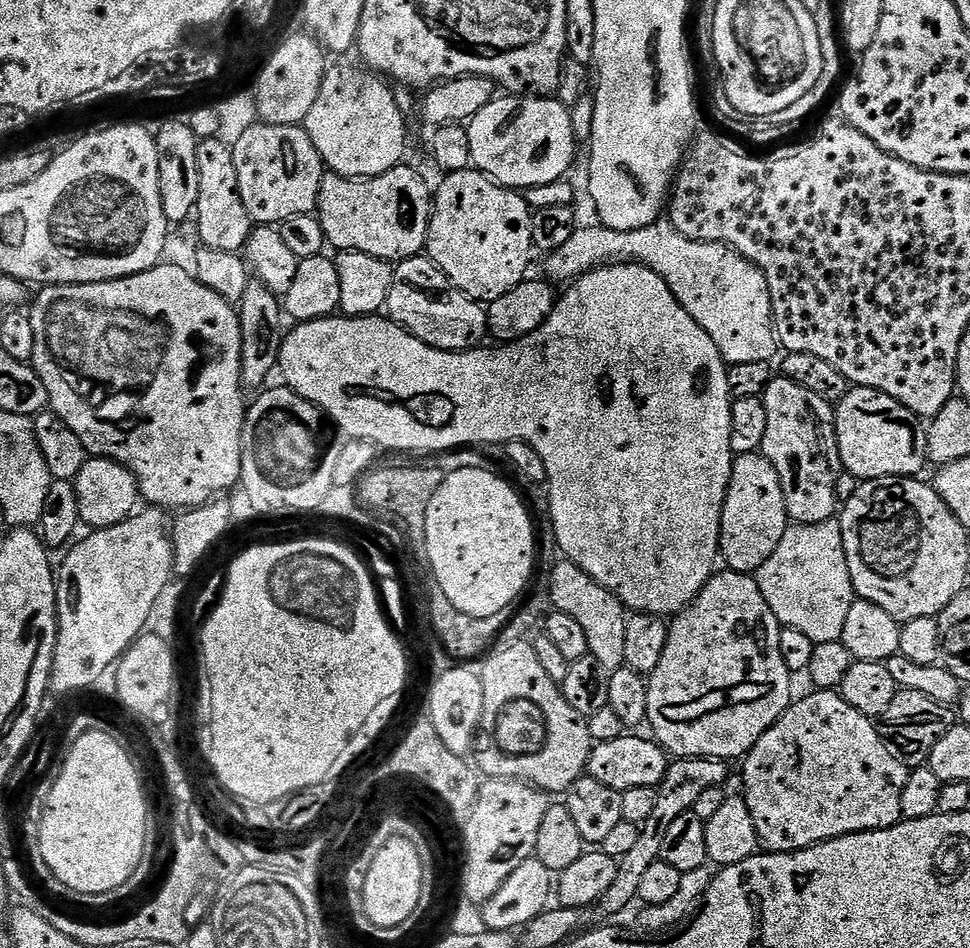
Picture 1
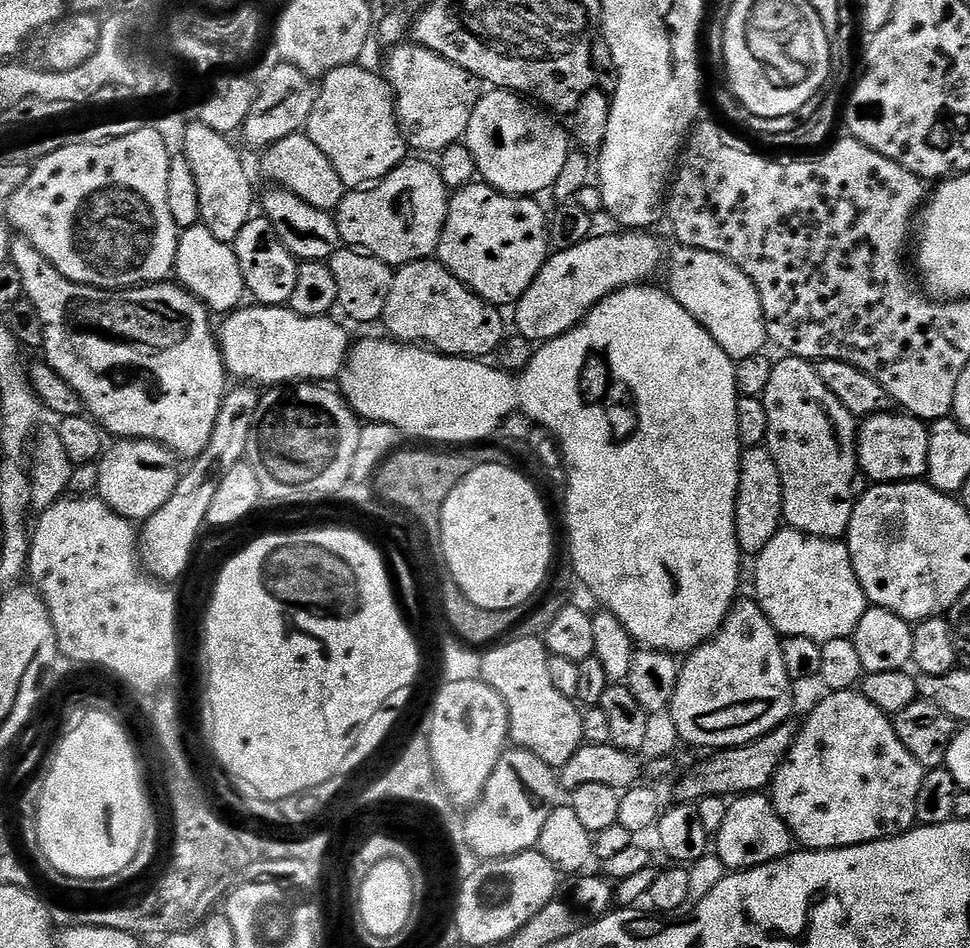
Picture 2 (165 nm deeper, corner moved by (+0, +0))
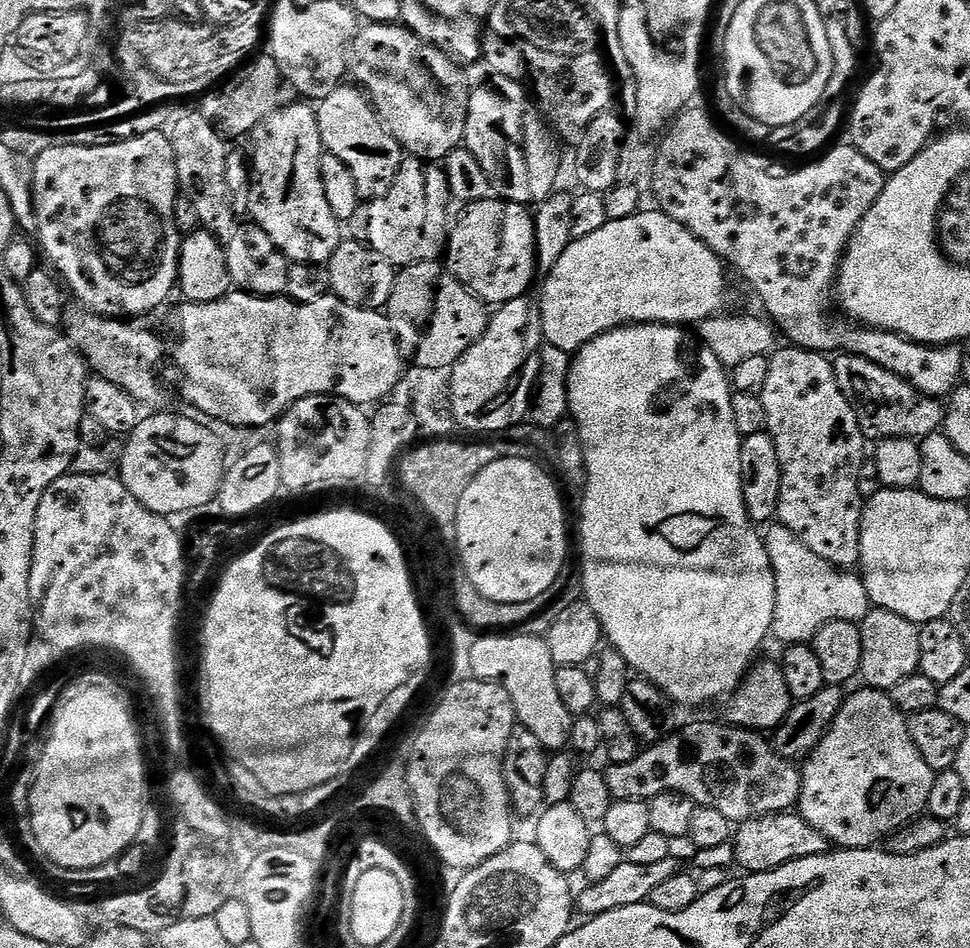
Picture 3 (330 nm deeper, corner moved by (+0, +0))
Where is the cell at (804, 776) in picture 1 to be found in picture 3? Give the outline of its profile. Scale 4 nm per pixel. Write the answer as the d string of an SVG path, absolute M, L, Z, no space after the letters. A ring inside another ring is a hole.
M861 687L861 692L845 695L842 710L830 726L826 738L802 764L798 814L814 830L842 848L875 848L883 845L900 828L925 815L930 788L936 773L926 766L926 758L914 746L908 729L908 717L894 706L891 695L879 688Z

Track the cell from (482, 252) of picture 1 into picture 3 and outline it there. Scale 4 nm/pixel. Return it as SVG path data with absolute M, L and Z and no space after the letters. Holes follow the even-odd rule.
M503 198L474 202L455 217L448 233L446 267L465 288L489 306L499 306L529 291L538 273L536 222L523 204Z

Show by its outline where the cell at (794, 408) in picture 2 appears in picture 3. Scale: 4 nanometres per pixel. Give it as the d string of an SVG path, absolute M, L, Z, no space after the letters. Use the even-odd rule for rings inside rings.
M780 346L768 356L770 374L759 396L766 406L768 436L778 450L782 470L782 494L778 498L776 520L785 524L818 558L826 558L845 570L852 570L860 562L860 527L866 501L859 494L859 471L866 459L866 437L854 406L838 386L835 363L823 352L811 352L795 346Z

